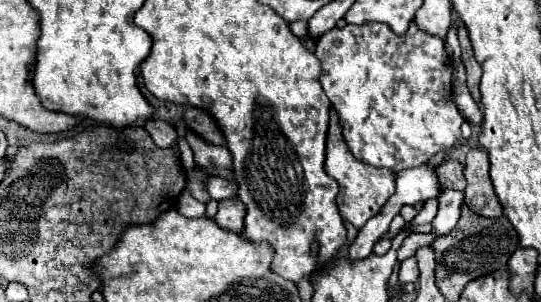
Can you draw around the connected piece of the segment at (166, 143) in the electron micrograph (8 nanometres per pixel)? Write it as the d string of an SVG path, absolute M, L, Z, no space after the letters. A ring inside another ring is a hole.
M150 121L150 123L146 123L146 129L158 147L172 147L178 139L174 127L166 121Z

